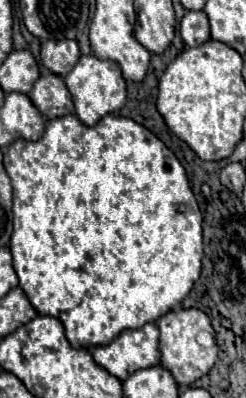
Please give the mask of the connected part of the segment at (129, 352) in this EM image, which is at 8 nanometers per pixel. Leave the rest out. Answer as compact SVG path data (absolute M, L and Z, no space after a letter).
M145 324L137 330L121 332L113 342L97 346L93 358L119 380L127 380L141 368L159 364L159 330L157 324Z

